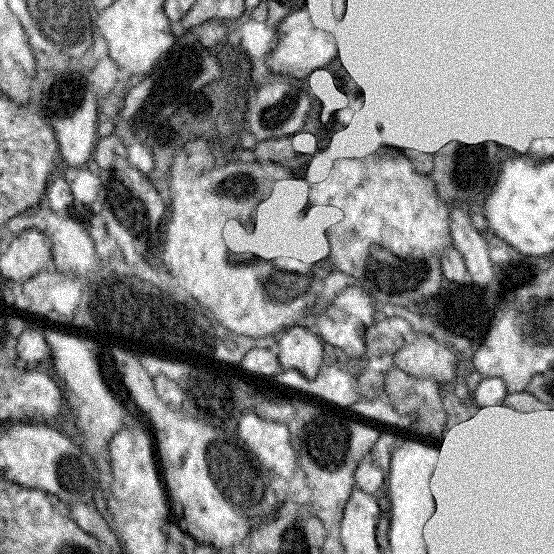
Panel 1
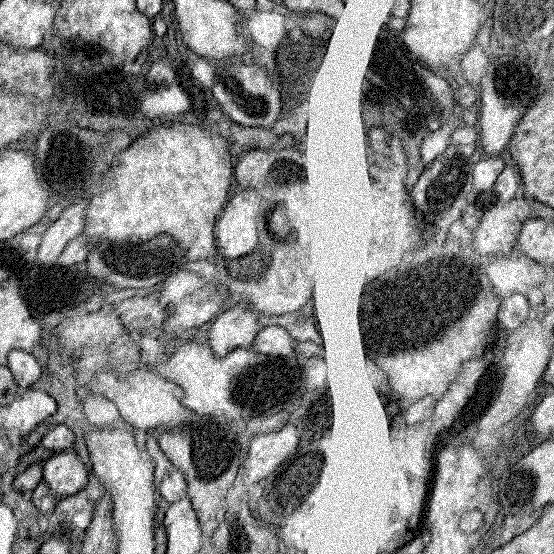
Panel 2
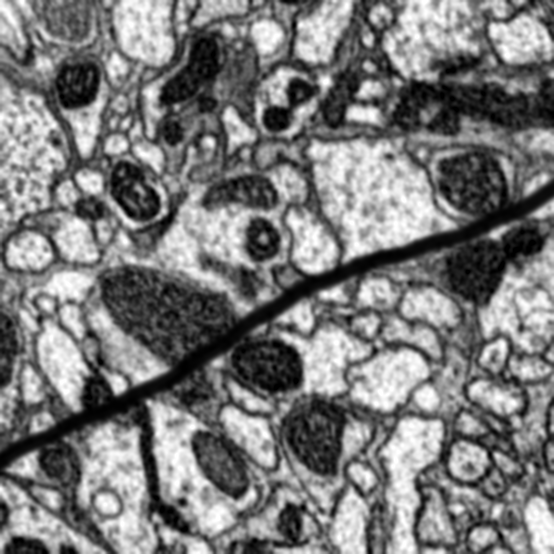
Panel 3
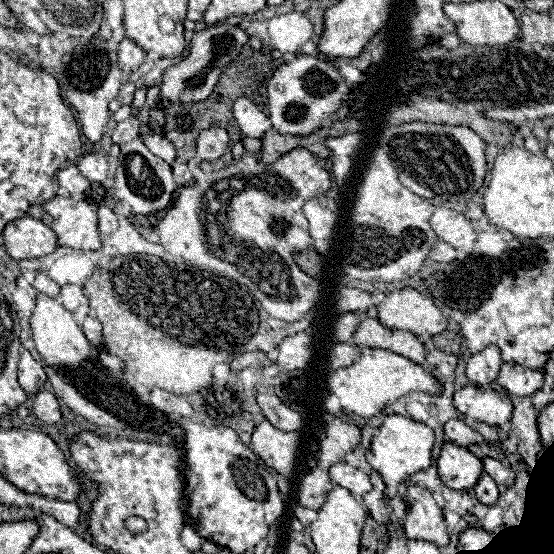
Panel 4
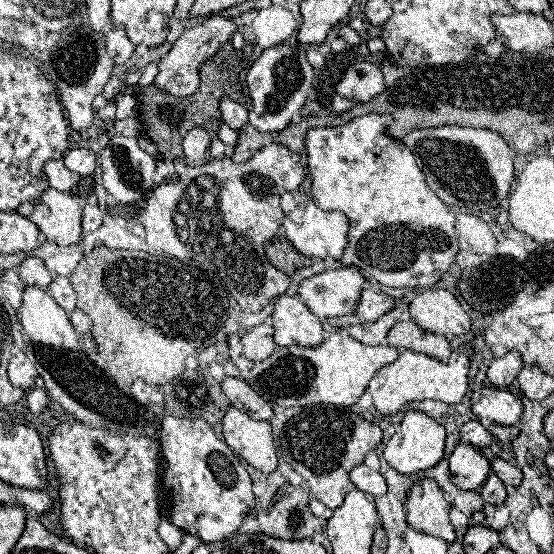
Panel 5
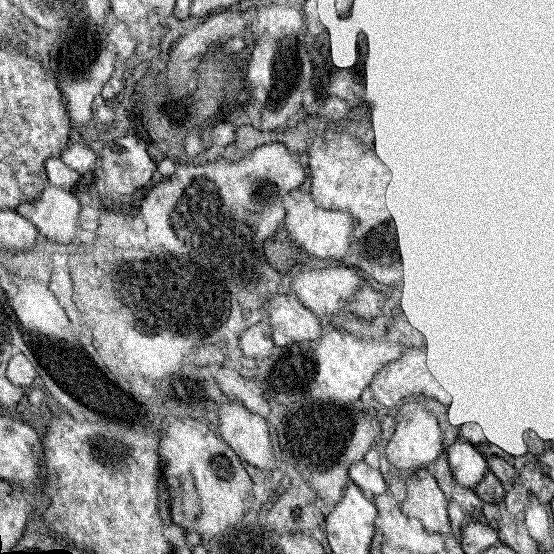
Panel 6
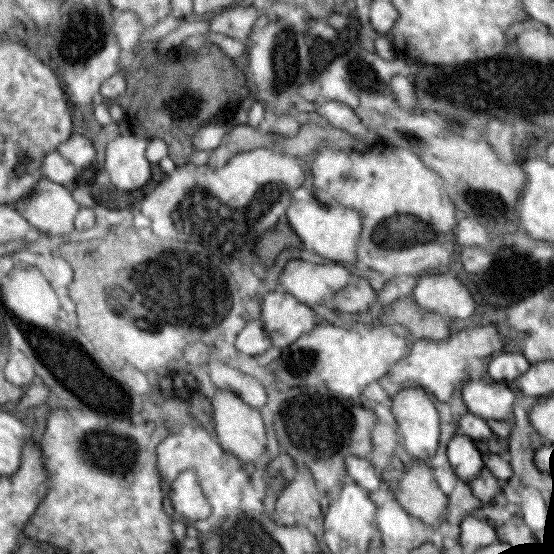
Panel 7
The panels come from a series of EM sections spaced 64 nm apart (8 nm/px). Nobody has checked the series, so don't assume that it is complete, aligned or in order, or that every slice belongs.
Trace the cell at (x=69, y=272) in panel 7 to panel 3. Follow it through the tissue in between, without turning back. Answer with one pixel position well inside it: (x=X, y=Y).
(x=73, y=321)

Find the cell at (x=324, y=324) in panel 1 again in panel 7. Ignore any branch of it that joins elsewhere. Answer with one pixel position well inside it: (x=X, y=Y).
(x=311, y=284)

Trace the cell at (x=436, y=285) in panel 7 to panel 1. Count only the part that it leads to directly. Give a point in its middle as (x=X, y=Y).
(x=428, y=359)

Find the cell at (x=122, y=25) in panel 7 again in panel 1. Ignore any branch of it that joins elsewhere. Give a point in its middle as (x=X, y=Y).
(x=104, y=78)

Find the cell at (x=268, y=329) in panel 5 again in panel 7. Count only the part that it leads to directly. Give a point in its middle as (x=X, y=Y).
(x=252, y=341)

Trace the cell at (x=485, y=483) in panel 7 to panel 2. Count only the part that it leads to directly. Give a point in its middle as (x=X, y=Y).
(x=43, y=500)

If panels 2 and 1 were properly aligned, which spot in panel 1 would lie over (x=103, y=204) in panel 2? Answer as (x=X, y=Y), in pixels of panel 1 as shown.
(x=435, y=214)

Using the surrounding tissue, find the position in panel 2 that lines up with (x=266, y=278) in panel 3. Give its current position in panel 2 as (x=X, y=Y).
(x=278, y=257)

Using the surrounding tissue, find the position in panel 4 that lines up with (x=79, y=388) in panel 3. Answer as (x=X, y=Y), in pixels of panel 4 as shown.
(x=79, y=373)

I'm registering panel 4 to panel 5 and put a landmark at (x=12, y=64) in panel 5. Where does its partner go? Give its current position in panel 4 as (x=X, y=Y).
(x=24, y=67)

